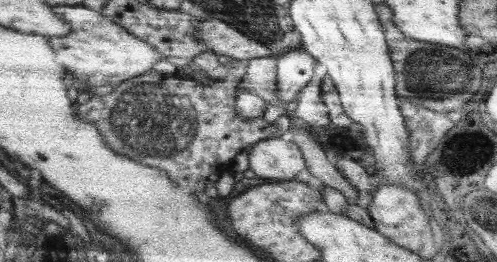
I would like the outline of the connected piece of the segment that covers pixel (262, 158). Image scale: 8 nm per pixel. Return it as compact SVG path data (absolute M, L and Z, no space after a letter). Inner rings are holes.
M282 137L266 139L252 146L248 160L250 170L265 180L292 180L307 168L297 143L286 142Z

